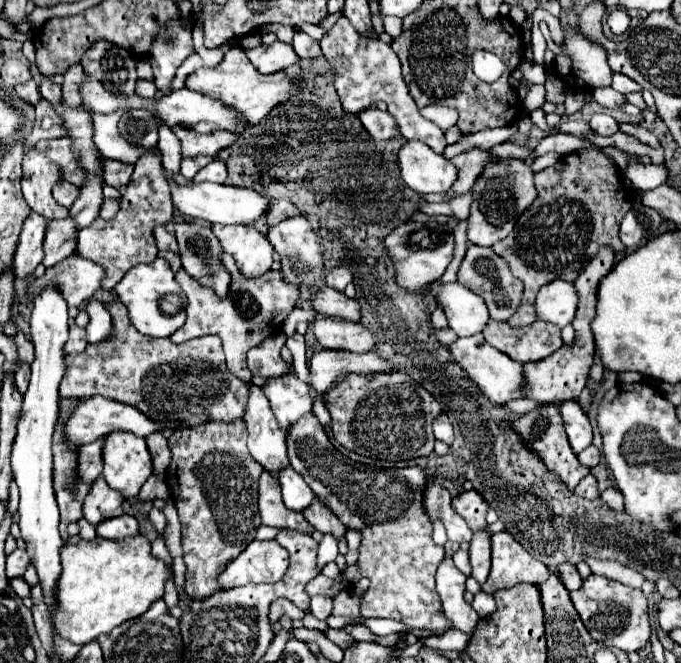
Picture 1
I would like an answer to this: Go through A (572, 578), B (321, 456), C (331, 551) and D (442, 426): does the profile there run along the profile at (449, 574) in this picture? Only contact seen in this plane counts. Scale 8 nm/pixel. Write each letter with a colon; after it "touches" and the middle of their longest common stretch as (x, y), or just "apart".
A: apart
B: touches (439, 595)
C: apart
D: apart

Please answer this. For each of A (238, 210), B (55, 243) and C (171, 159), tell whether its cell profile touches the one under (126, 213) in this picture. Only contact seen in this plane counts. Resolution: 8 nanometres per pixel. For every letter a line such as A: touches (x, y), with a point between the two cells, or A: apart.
A: touches (171, 199)
B: touches (77, 241)
C: touches (161, 154)

